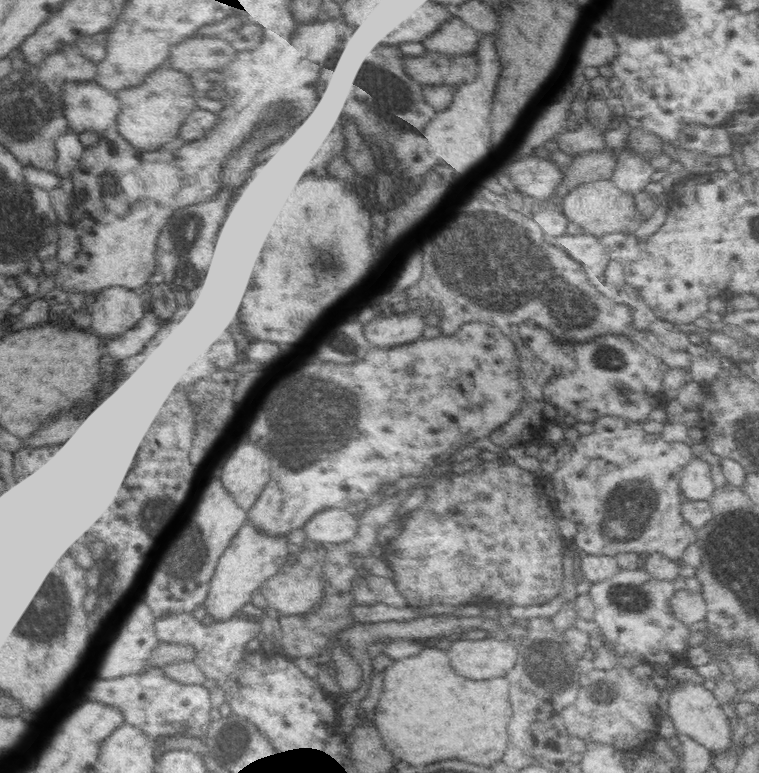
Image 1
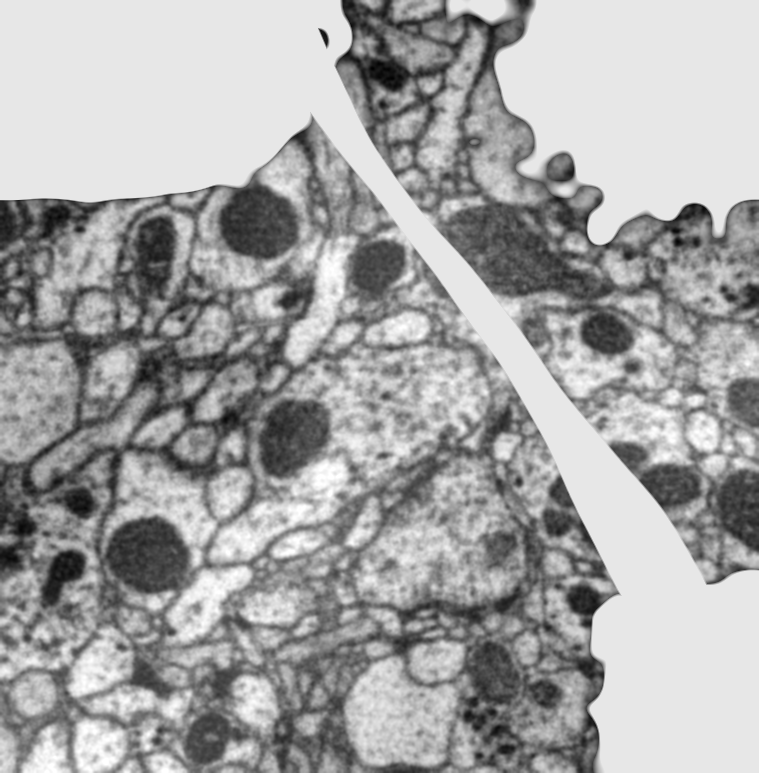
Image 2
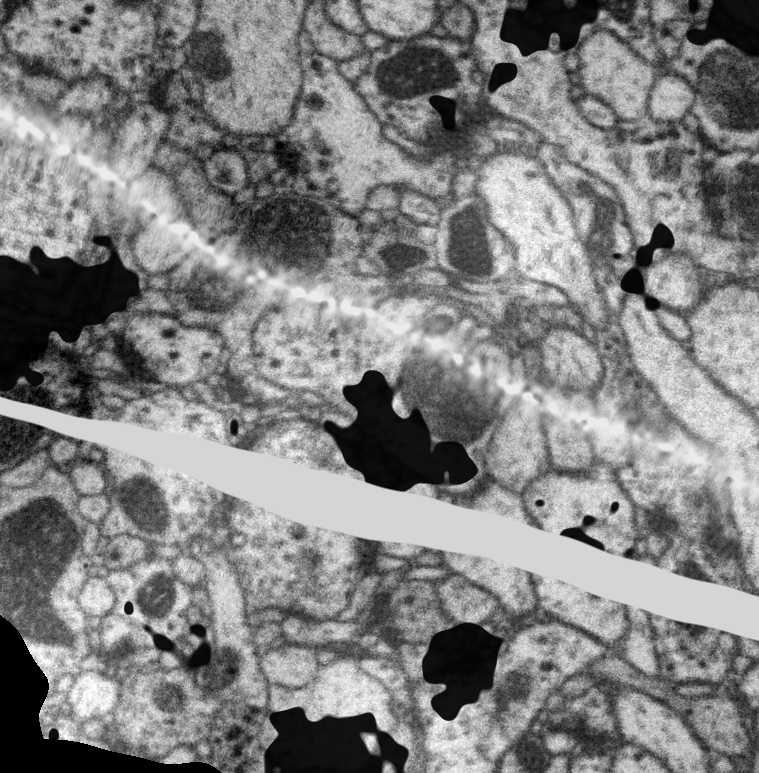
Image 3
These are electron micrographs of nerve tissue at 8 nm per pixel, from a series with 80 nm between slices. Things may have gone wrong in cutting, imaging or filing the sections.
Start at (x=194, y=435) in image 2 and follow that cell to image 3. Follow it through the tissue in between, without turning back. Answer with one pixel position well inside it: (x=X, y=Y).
(x=567, y=448)

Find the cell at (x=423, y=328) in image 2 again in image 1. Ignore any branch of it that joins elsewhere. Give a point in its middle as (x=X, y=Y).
(x=402, y=330)

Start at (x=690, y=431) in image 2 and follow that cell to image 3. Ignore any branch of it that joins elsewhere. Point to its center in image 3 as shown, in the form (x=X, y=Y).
(x=87, y=478)

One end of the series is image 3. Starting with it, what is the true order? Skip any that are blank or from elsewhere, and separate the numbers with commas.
3, 1, 2

